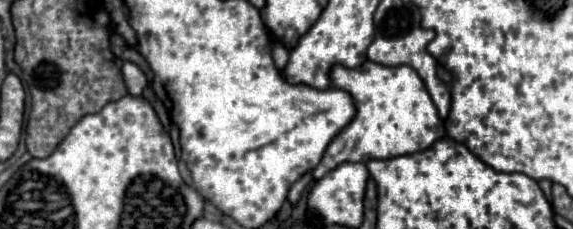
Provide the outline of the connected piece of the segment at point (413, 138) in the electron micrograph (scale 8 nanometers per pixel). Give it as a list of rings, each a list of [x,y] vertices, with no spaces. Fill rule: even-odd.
[[[373,61],[349,69],[335,65],[331,69],[331,85],[347,91],[355,103],[355,117],[337,133],[337,137],[325,149],[321,163],[315,167],[313,177],[319,179],[345,161],[371,161],[393,159],[401,155],[413,155],[431,147],[435,141],[447,135],[443,119],[439,117],[421,77],[409,65],[385,67]]]

